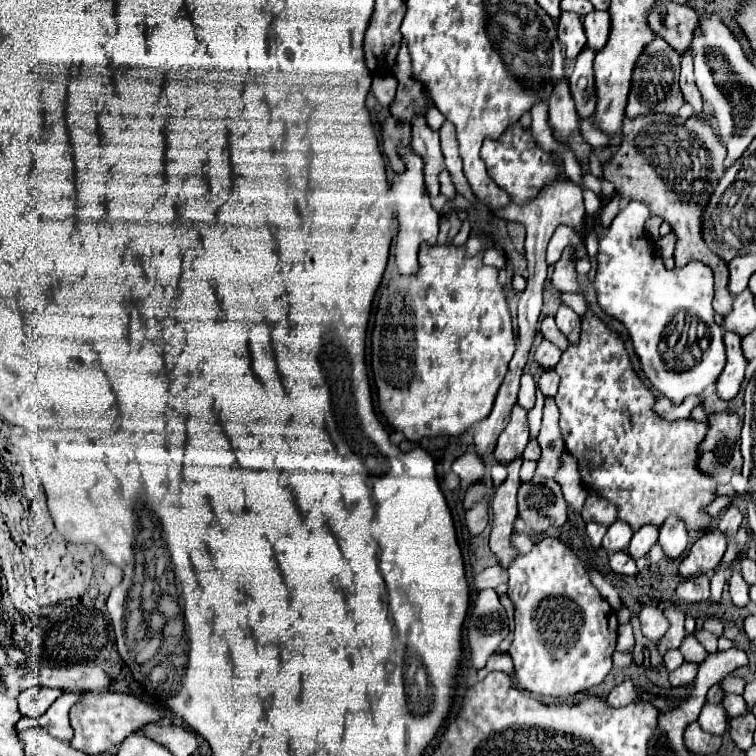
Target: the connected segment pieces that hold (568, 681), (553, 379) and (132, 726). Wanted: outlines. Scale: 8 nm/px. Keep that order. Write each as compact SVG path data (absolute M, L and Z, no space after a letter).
M545 537L529 553L517 555L509 569L507 595L515 607L515 639L509 655L515 665L519 687L535 695L565 701L577 693L599 685L611 671L611 657L617 641L617 613L593 587L585 563L563 541Z
M553 369L547 371L547 373L541 373L537 385L539 385L539 391L543 393L543 397L555 397L557 385L559 385L559 375Z
M83 691L83 697L71 707L71 727L75 729L75 737L71 741L73 749L79 749L87 755L99 755L107 749L119 745L127 735L143 729L149 723L157 723L165 717L171 717L165 709L157 709L155 705L141 701L135 695L129 693L115 693L105 691L101 695L95 695L91 691Z

